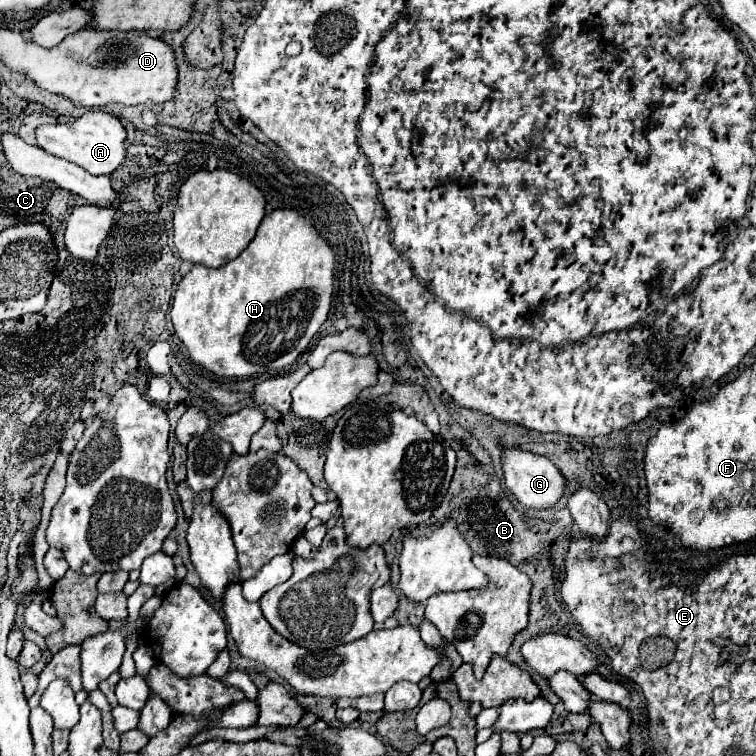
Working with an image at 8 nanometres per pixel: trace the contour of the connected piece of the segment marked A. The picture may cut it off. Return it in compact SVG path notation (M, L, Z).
M89 111L73 123L43 125L37 129L37 143L41 149L83 167L91 175L109 175L125 161L125 137L127 131L121 119L105 111Z

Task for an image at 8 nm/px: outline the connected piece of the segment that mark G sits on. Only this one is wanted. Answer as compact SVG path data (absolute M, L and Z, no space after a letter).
M505 449L503 453L503 475L507 489L517 497L517 501L529 509L551 509L563 497L567 479L563 473L543 455L533 455L521 449Z

